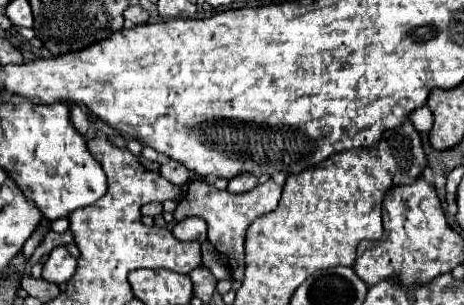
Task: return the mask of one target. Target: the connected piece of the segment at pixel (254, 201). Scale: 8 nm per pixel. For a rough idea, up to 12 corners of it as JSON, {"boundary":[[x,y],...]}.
{"boundary":[[273,179],[247,193],[189,183],[175,221],[205,219],[211,245],[227,255],[239,283],[245,231],[273,211],[281,185]]}

